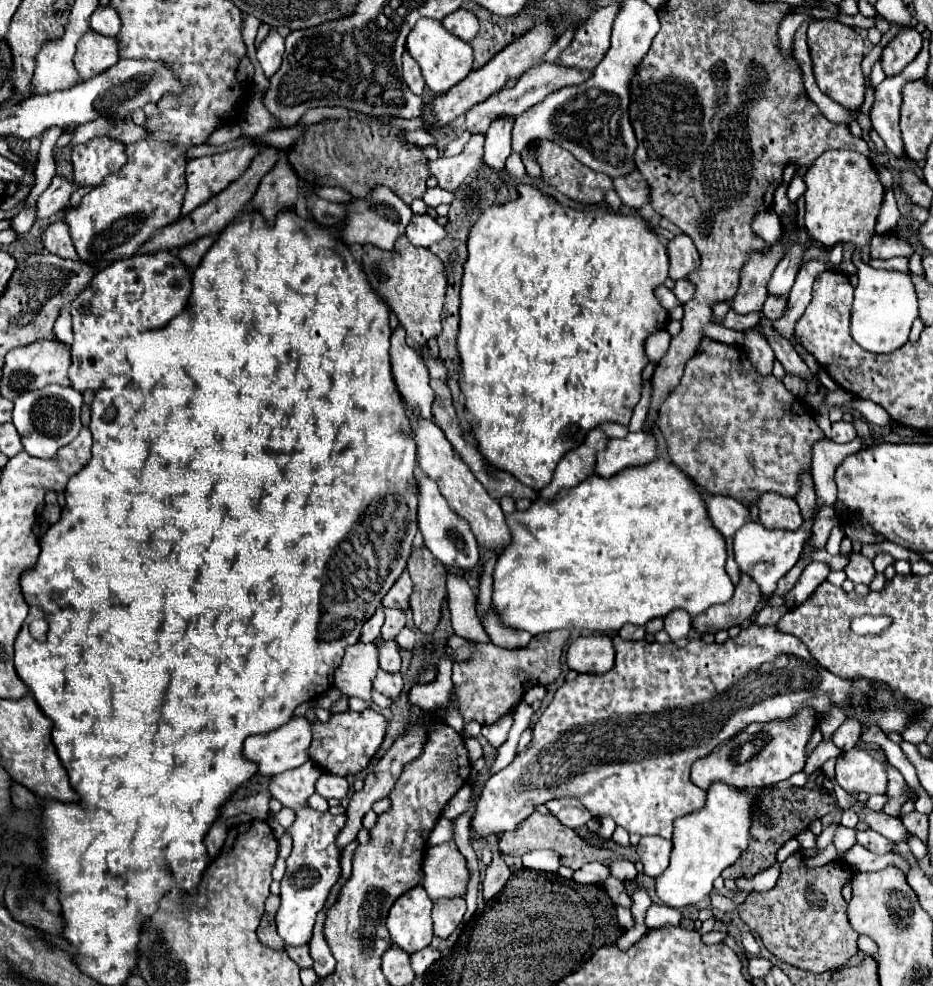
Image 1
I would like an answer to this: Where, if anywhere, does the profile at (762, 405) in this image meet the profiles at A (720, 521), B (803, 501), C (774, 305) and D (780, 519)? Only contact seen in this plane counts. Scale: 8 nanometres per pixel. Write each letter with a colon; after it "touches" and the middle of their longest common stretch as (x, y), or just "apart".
A: touches (733, 499)
B: touches (798, 480)
C: apart
D: touches (766, 493)

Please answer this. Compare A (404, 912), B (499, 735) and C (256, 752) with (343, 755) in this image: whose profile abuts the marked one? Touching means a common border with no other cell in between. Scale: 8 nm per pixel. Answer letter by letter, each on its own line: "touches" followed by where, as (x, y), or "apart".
A: apart
B: apart
C: touches (311, 741)

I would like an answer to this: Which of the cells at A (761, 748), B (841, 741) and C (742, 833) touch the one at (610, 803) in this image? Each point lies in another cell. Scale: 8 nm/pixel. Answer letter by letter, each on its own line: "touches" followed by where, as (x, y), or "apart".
A: touches (740, 732)
B: touches (855, 721)
C: touches (688, 814)

